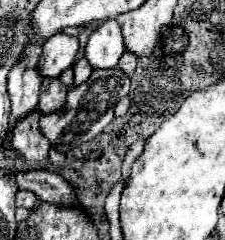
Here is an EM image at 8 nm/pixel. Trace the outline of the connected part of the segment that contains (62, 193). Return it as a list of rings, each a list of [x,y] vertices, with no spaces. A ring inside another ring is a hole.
[[[49,170],[17,172],[17,188],[35,192],[37,198],[43,202],[55,202],[55,204],[77,202],[73,188],[59,174],[53,174]]]

